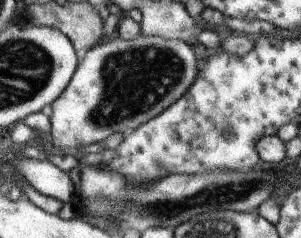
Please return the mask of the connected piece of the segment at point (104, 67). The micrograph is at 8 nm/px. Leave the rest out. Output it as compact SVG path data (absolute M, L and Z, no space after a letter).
M139 35L138 38L130 41L118 38L110 42L100 42L86 51L83 61L76 68L66 90L51 104L52 114L49 119L52 142L50 146L60 150L72 150L72 148L102 142L112 134L131 133L141 124L164 112L168 106L172 106L196 80L200 64L190 45L178 39L144 38Z

